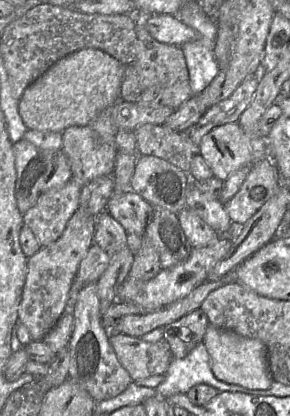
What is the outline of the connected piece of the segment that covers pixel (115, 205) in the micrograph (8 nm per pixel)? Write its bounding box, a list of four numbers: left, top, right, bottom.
[105,190,153,237]

